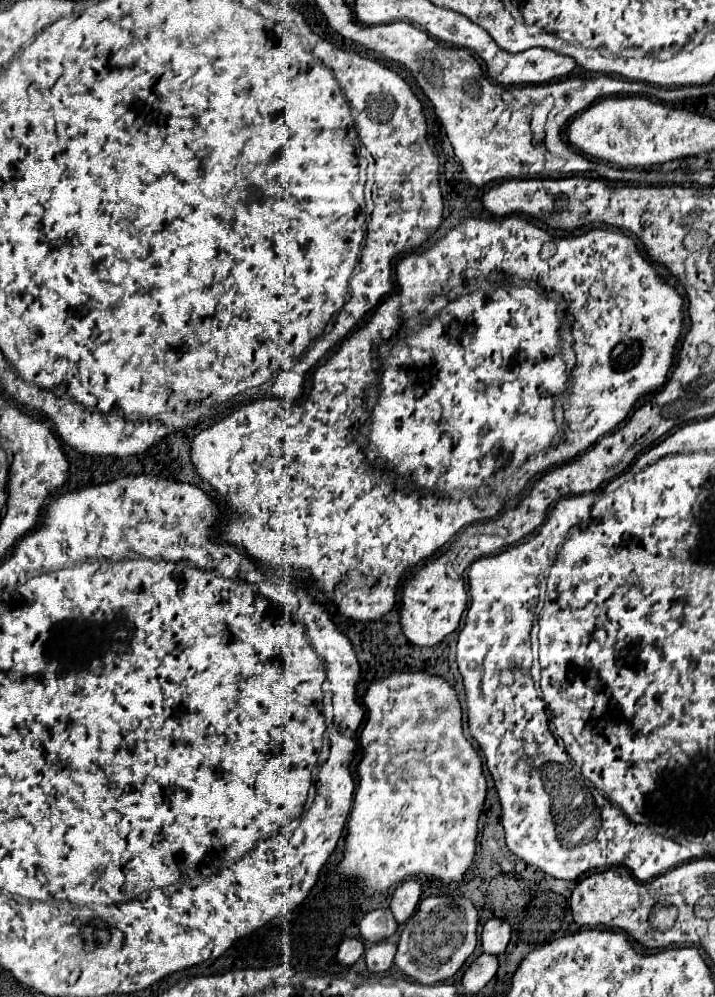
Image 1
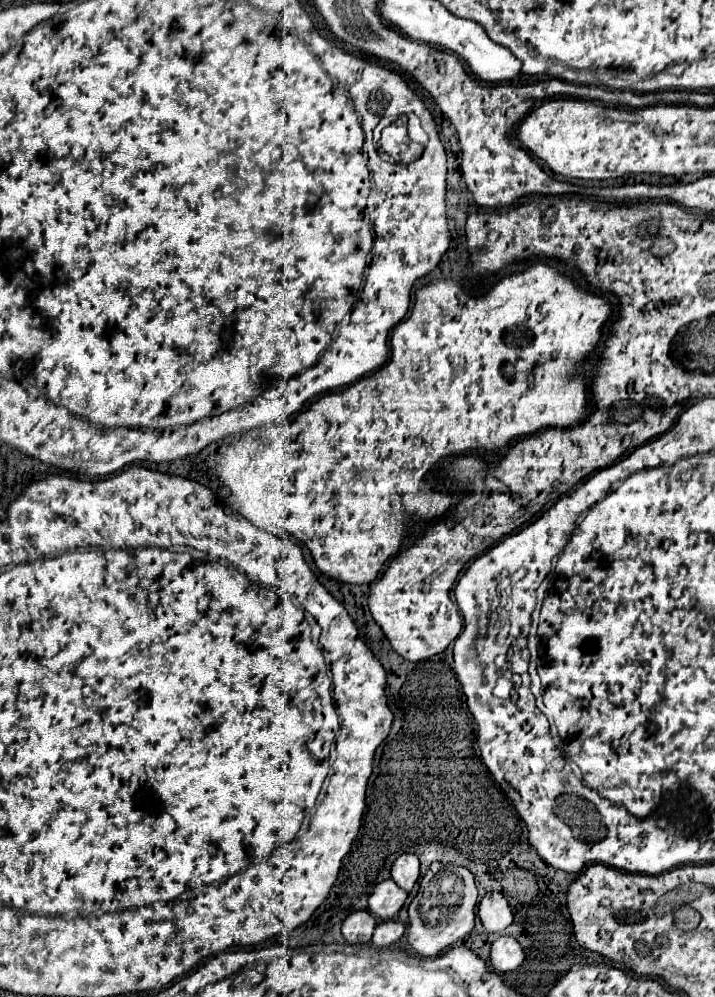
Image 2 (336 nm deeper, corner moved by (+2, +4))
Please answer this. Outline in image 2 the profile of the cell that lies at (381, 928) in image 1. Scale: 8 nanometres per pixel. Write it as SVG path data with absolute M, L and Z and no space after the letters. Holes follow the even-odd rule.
M388 878L374 886L374 892L368 900L368 910L378 918L388 920L398 914L398 910L404 906L406 898L408 898L408 892L402 890L394 880Z

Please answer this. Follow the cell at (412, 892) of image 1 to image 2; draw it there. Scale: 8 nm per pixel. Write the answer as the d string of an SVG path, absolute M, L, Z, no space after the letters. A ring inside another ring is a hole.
M402 854L392 864L392 880L406 892L414 888L420 878L420 860L414 854Z

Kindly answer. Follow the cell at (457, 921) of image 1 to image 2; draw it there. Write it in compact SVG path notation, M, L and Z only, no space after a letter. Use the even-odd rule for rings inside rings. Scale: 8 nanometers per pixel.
M434 862L430 866L430 870L422 876L422 880L418 884L418 894L414 896L414 900L408 908L408 912L410 912L410 926L408 926L410 946L420 956L430 958L430 956L440 954L444 948L456 944L474 928L476 904L478 904L478 890L476 890L472 872L464 866Z

